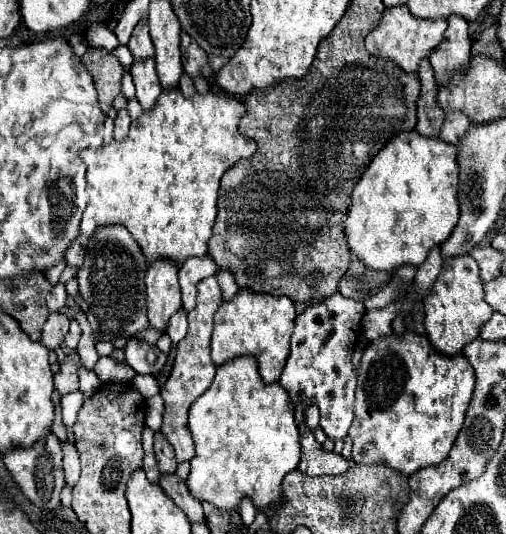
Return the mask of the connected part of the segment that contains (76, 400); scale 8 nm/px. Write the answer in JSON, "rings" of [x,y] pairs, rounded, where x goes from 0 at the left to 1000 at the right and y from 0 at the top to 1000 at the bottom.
{"rings":[[[144,732],[144,736],[132,736],[121,743],[121,766],[125,766],[125,796],[132,807],[144,803],[148,796],[148,781],[164,758],[168,743],[160,732]]]}

